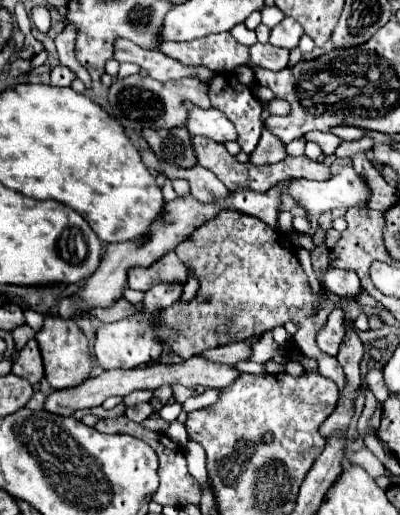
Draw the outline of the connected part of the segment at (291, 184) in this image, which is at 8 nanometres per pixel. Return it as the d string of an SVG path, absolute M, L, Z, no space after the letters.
M344 167L340 173L336 173L328 181L308 181L308 179L290 179L290 181L284 181L282 191L288 193L306 211L306 215L310 217L312 229L309 231L309 234L311 237L316 233L318 218L322 213L332 211L332 209L340 209L340 207L344 207L344 209L354 207L354 205L356 207L364 207L366 199L370 197L370 189L368 189L366 181L362 177L358 177L352 167Z

